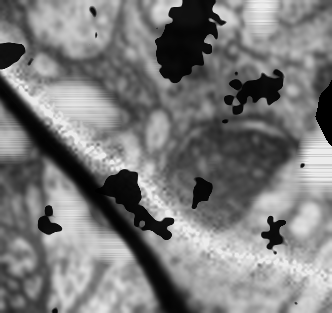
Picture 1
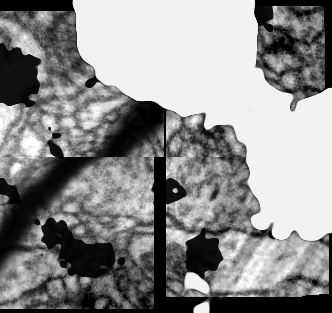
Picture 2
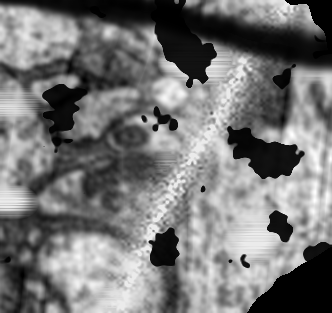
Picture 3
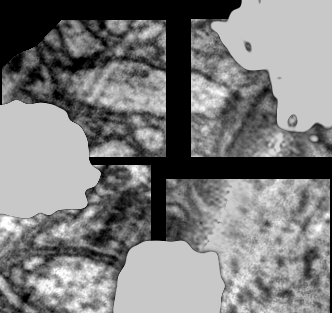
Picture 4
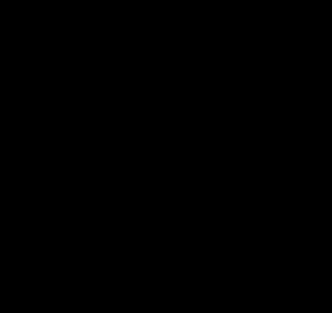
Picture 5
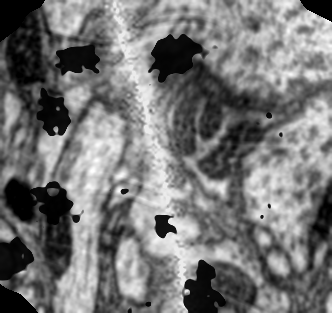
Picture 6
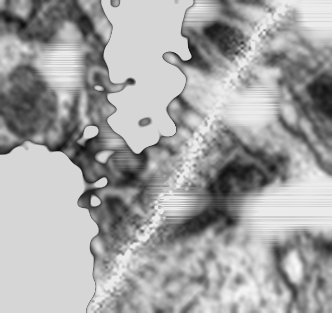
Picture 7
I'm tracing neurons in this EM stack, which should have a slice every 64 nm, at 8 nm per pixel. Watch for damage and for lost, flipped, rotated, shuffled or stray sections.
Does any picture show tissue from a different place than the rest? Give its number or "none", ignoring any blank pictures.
2

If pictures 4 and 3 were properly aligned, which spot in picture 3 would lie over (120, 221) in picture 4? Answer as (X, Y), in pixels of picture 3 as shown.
(135, 183)

